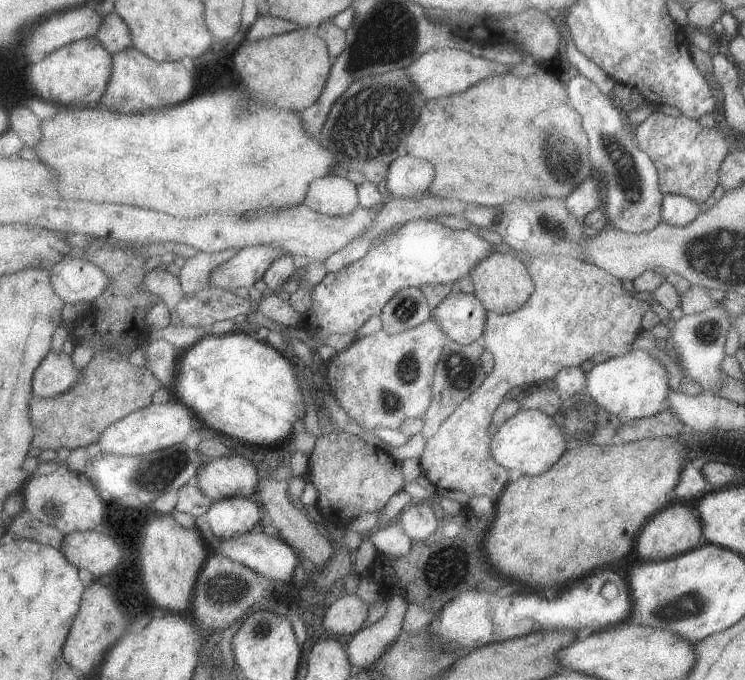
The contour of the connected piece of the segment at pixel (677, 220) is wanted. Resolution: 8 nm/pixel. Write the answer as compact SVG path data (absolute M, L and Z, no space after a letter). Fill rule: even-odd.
M666 193L661 208L662 221L686 226L702 212L703 208L703 204L687 196Z

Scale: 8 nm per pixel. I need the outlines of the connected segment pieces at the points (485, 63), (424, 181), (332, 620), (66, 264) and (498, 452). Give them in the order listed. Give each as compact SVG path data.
M445 48L427 50L406 68L406 74L409 74L414 84L418 84L418 88L422 88L422 94L426 98L438 98L464 92L478 80L490 78L492 74L504 74L508 70L507 65L492 64L490 59L473 55L464 48L462 50Z
M406 155L389 167L387 189L391 197L405 199L428 194L436 174L437 171L430 161Z
M359 594L339 598L328 608L324 627L336 636L356 635L368 625L370 606Z
M74 257L60 258L58 264L53 266L53 283L58 294L68 304L80 304L80 302L94 302L106 291L110 290L111 278L109 274L97 264L87 261L84 257L75 259Z
M521 409L508 418L499 427L498 432L493 432L491 442L491 453L494 460L507 471L519 470L522 475L541 475L552 469L568 448L571 448L571 444L567 441L567 436L562 432L561 426L554 420L554 417L536 409Z

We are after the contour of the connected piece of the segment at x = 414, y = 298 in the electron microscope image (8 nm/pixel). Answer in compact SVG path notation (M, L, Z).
M416 287L399 290L382 308L383 331L390 335L419 327L431 318L432 308Z

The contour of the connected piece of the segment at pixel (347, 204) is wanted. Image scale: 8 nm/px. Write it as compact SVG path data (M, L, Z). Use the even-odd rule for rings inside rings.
M330 174L312 183L305 203L330 216L346 216L361 205L359 185L348 177Z

